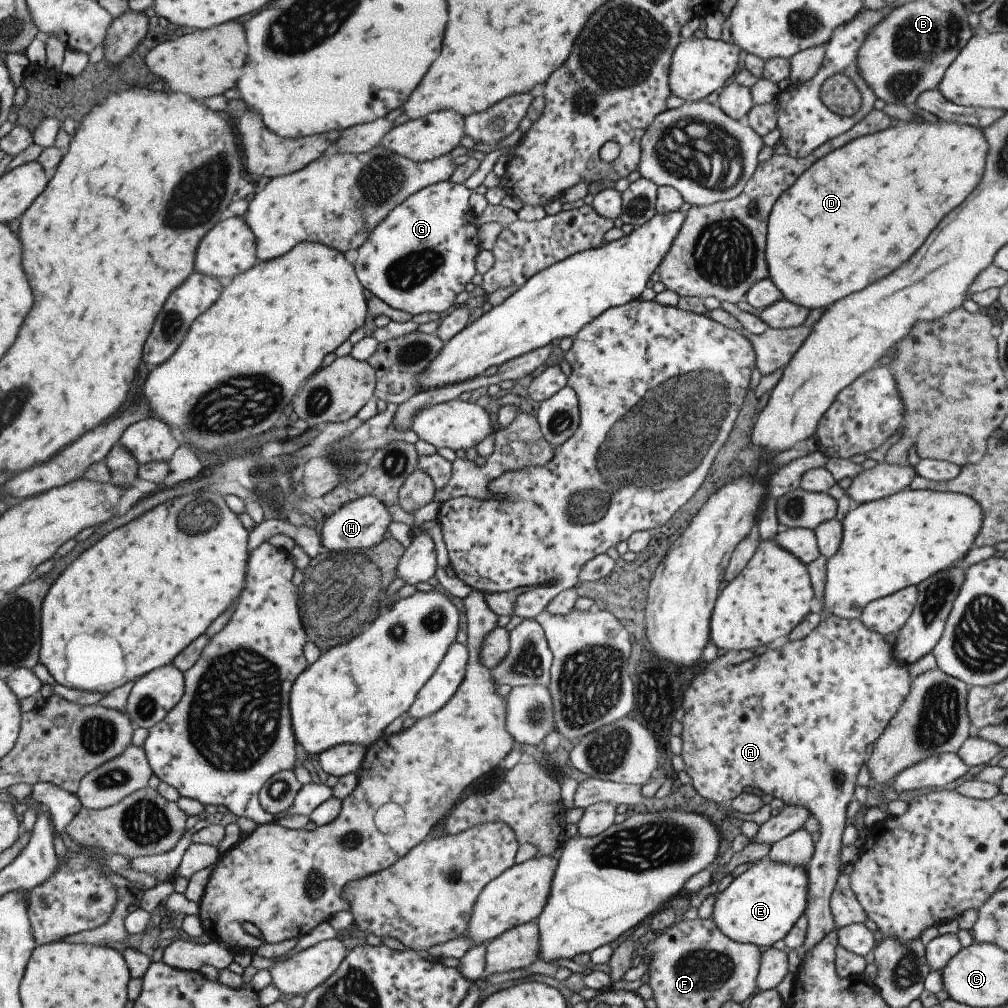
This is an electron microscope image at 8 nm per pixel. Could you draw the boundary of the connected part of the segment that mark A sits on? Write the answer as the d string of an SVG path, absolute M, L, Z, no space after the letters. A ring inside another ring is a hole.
M831 615L821 619L805 638L788 641L779 649L767 649L761 655L717 670L699 668L681 702L684 710L680 735L683 772L689 776L699 796L725 803L742 792L761 790L787 806L805 808L819 822L819 838L806 866L807 902L803 912L806 935L803 944L795 949L800 962L809 948L835 929L829 898L839 874L845 810L855 799L855 776L868 759L865 748L883 732L909 692L912 677L907 666L893 658L891 646L883 637L867 630L859 619L847 620Z

